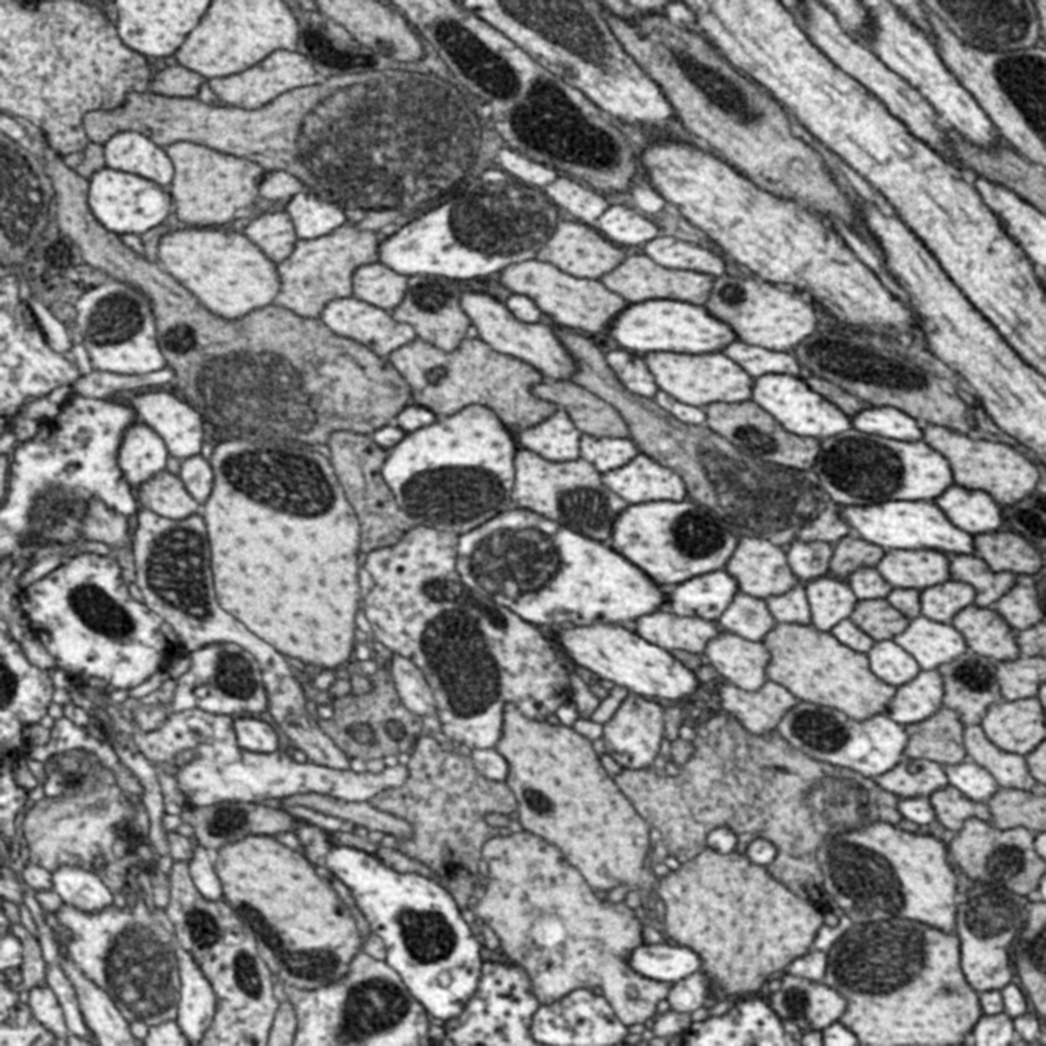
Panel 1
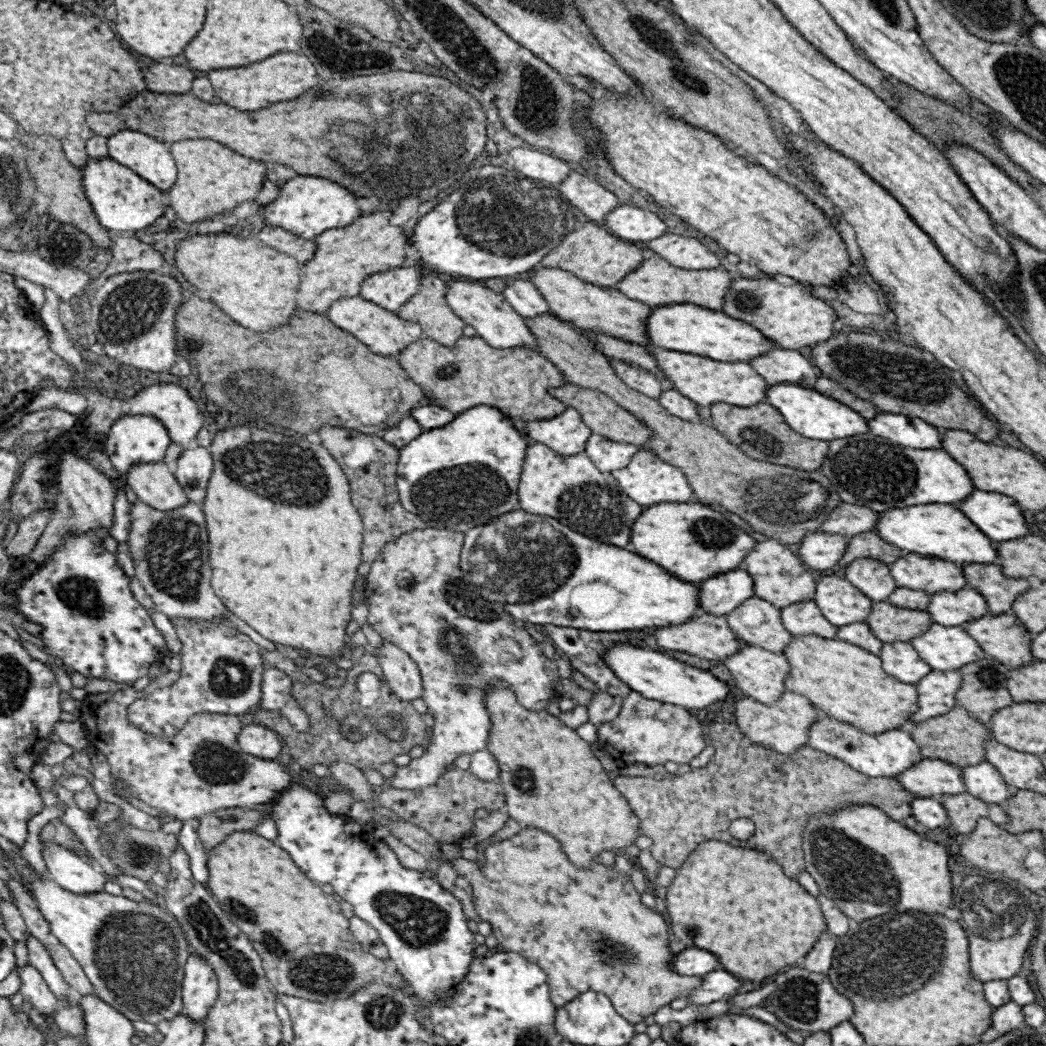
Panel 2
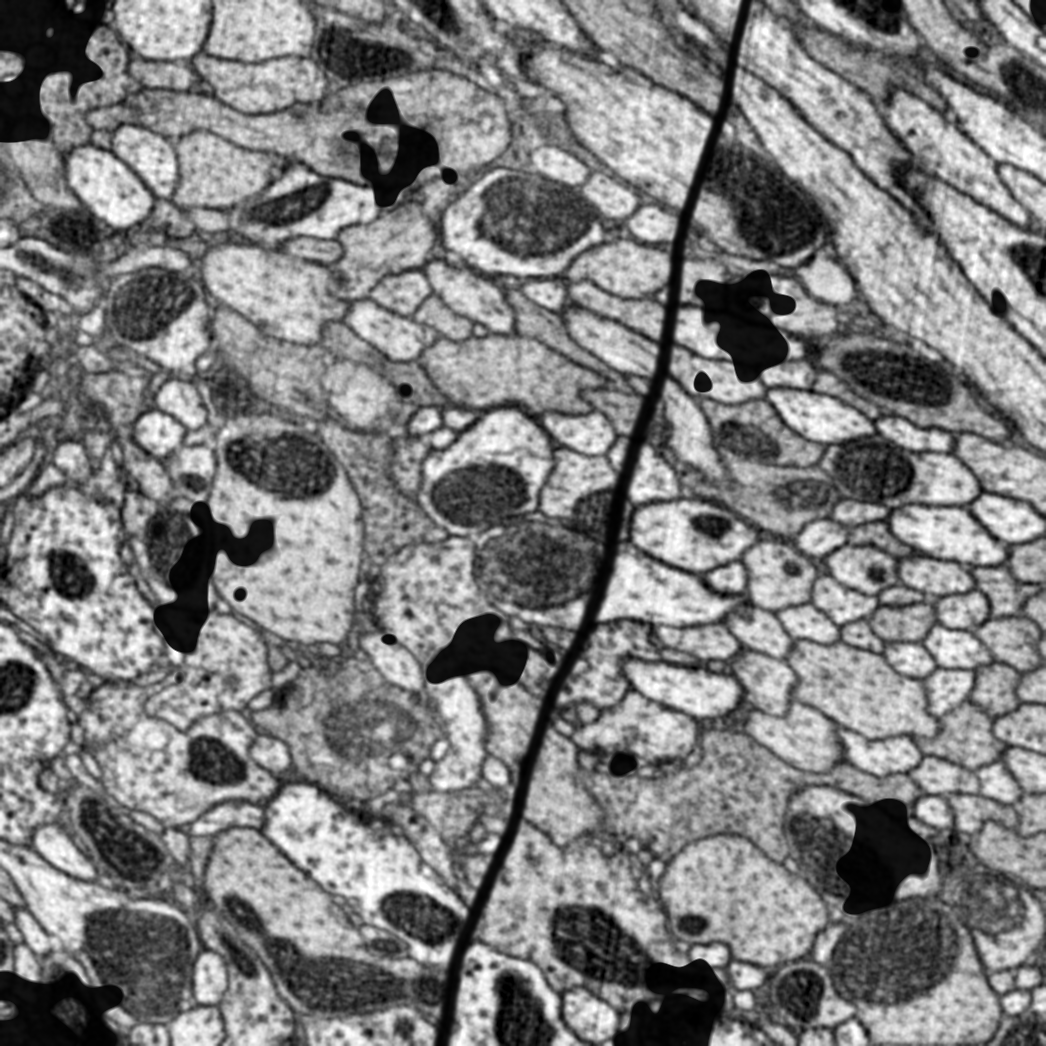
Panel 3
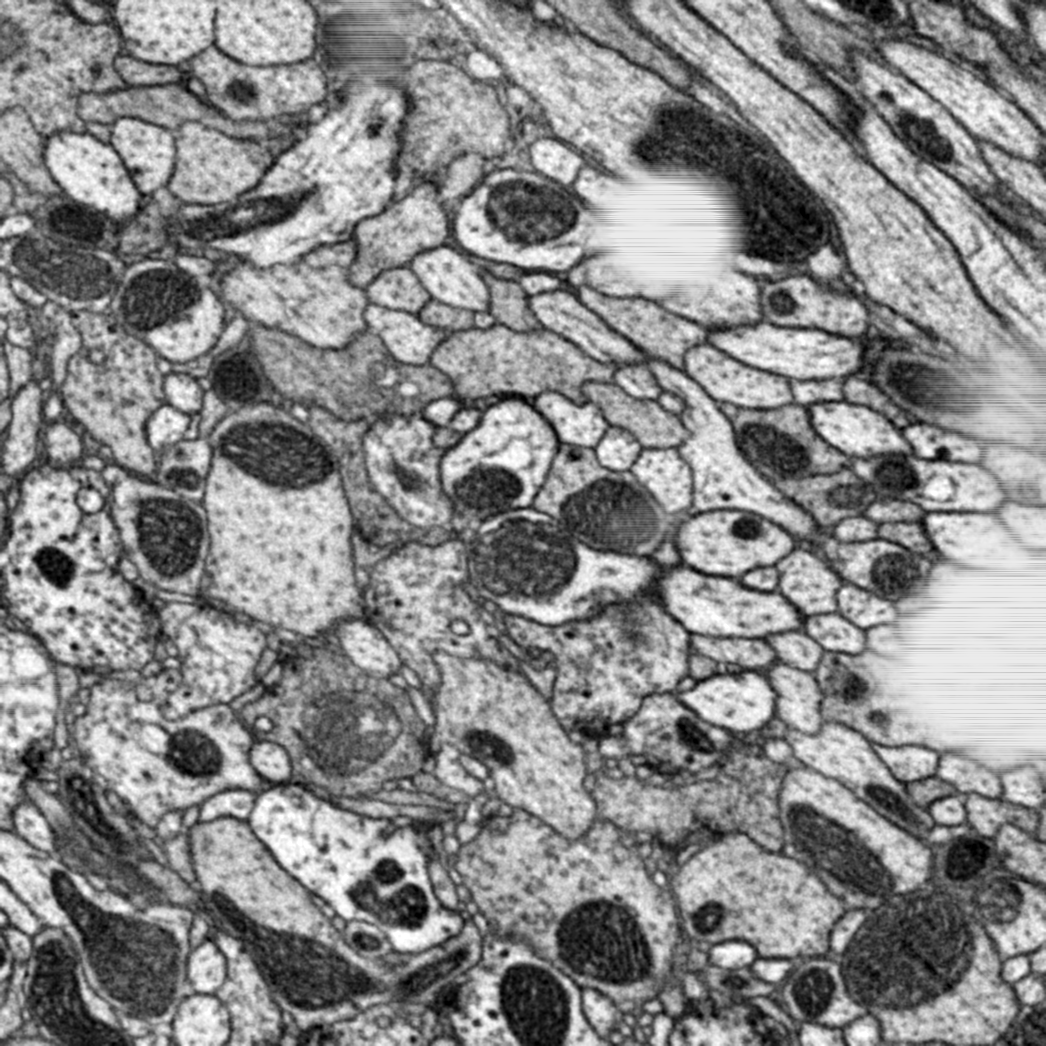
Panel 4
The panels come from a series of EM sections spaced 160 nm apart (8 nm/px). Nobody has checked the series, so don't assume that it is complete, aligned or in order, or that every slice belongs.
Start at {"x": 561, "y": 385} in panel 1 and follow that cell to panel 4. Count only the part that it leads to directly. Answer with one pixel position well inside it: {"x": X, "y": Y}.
{"x": 654, "y": 428}

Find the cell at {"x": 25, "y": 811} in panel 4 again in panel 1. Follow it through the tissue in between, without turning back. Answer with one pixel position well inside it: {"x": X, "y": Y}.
{"x": 75, "y": 885}

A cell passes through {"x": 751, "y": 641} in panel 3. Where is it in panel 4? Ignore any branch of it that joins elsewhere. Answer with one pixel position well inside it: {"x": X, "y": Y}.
{"x": 793, "y": 648}

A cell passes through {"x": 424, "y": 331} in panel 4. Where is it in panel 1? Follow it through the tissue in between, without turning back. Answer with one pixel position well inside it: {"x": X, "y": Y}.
{"x": 351, "y": 318}

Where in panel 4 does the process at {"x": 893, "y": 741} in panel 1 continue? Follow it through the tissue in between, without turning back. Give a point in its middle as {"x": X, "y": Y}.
{"x": 907, "y": 764}

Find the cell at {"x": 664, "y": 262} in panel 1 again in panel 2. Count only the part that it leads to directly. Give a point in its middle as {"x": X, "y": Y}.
{"x": 685, "y": 253}

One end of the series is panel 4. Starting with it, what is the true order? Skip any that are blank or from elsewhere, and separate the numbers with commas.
4, 3, 2, 1

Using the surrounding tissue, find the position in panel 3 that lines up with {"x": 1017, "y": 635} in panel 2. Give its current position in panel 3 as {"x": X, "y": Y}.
{"x": 1010, "y": 633}

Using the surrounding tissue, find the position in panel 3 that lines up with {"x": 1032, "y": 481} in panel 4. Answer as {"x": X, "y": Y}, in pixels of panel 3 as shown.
{"x": 1024, "y": 479}

